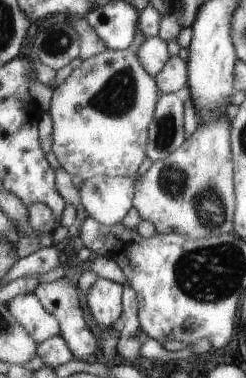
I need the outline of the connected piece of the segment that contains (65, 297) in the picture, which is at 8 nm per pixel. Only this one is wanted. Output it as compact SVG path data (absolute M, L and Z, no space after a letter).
M65 277L50 283L38 283L32 293L59 322L59 335L70 349L74 360L85 362L99 348L97 336L91 332L78 305L76 288Z

